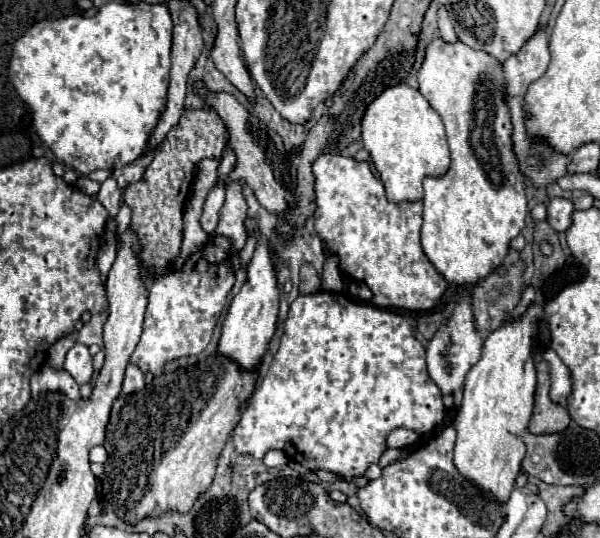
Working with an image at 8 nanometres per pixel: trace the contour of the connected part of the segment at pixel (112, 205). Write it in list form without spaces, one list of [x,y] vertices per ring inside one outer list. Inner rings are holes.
[[[109,176],[103,184],[101,184],[101,190],[97,192],[97,200],[105,206],[105,210],[109,212],[109,220],[113,220],[119,212],[119,206],[121,206],[121,188],[117,186],[115,178]]]

